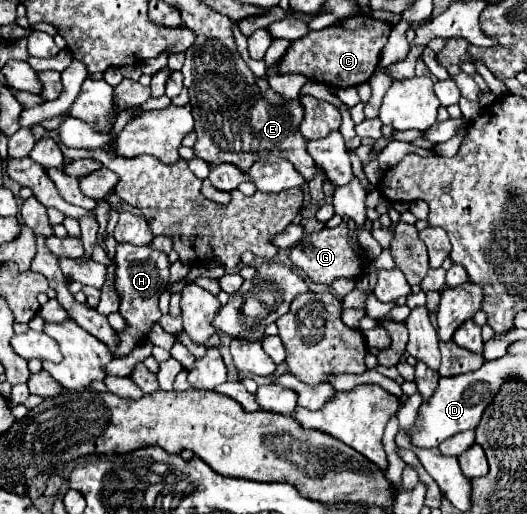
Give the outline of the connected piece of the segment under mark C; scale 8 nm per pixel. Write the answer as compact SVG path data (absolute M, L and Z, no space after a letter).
M353 16L339 20L337 24L323 28L323 30L311 30L307 36L295 40L285 56L273 66L277 74L303 74L307 80L321 82L333 88L349 88L367 82L377 64L379 54L389 38L391 24L383 20L375 20L371 16Z

